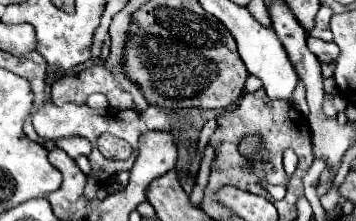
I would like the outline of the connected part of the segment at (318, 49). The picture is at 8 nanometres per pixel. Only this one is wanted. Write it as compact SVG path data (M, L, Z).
M308 37L306 43L308 43L308 49L320 59L324 79L332 77L332 75L334 75L334 67L336 67L336 59L338 59L338 55L340 55L338 45L336 45L336 43L326 43L326 41L314 39L314 37Z

